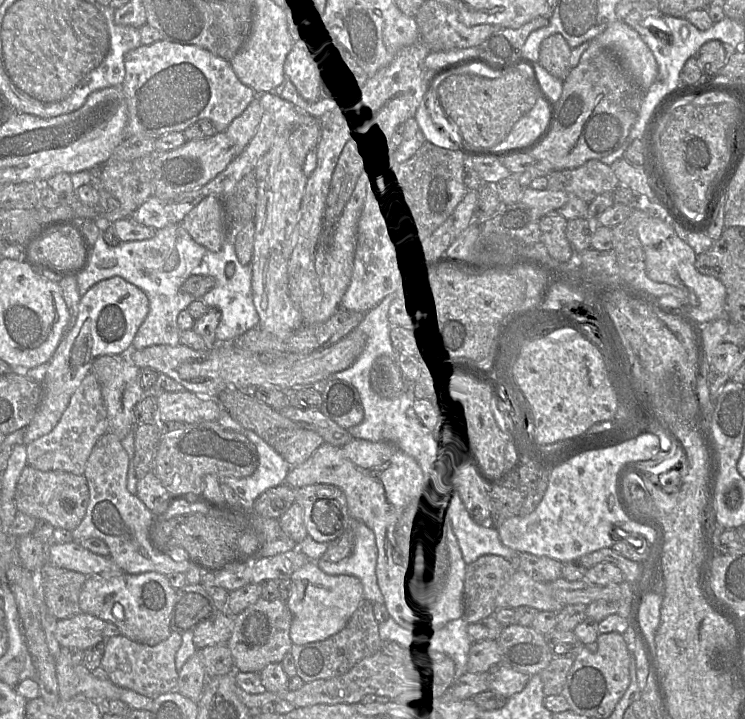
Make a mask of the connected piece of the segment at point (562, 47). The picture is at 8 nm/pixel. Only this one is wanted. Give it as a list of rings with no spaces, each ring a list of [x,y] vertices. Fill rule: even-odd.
[[[552,34],[541,43],[538,63],[551,75],[564,81],[572,69],[569,62],[571,50],[561,34]]]

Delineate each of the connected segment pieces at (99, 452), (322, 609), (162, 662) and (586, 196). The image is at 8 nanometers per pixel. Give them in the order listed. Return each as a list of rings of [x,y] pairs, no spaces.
[[[106,432],[94,445],[87,460],[84,477],[89,488],[89,504],[82,522],[72,530],[74,541],[98,538],[109,548],[109,556],[118,567],[128,574],[158,572],[163,575],[186,573],[191,564],[176,561],[169,556],[157,554],[146,538],[151,511],[127,489],[128,455],[121,441]]]
[[[309,561],[303,567],[296,570],[291,576],[292,591],[286,604],[292,615],[290,627],[290,639],[295,645],[305,645],[311,642],[321,641],[337,634],[348,624],[359,605],[365,600],[361,580],[351,575],[329,575],[322,571],[316,561]]]
[[[172,631],[166,640],[153,646],[132,641],[122,634],[113,636],[104,641],[100,668],[113,684],[154,699],[162,694],[177,691],[178,671],[175,657],[181,643],[182,636],[176,631]]]
[[[592,159],[577,168],[550,172],[547,184],[549,190],[570,192],[590,203],[602,193],[613,192],[619,180],[609,165]]]

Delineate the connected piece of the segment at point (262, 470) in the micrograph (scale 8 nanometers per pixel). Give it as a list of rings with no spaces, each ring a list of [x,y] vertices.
[[[223,408],[218,422],[225,428],[244,434],[256,446],[259,464],[252,475],[245,478],[219,478],[221,483],[233,489],[244,505],[252,508],[255,500],[261,494],[285,483],[291,466],[270,444],[255,432],[245,429]]]

